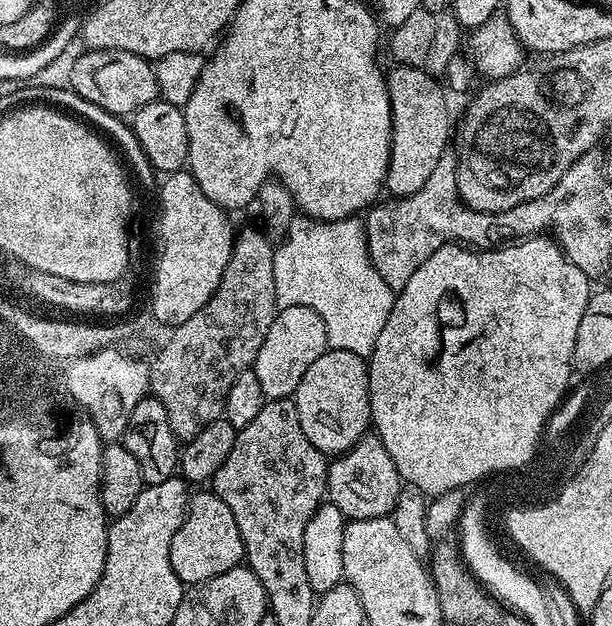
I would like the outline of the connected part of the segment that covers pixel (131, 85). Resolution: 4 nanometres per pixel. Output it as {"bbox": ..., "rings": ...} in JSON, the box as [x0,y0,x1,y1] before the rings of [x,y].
{"bbox":[68,49,159,118],"rings":[[[86,49],[85,53],[76,60],[68,88],[79,94],[87,103],[101,107],[114,118],[128,118],[136,109],[158,100],[159,97],[154,66],[146,58],[122,49]]]}

